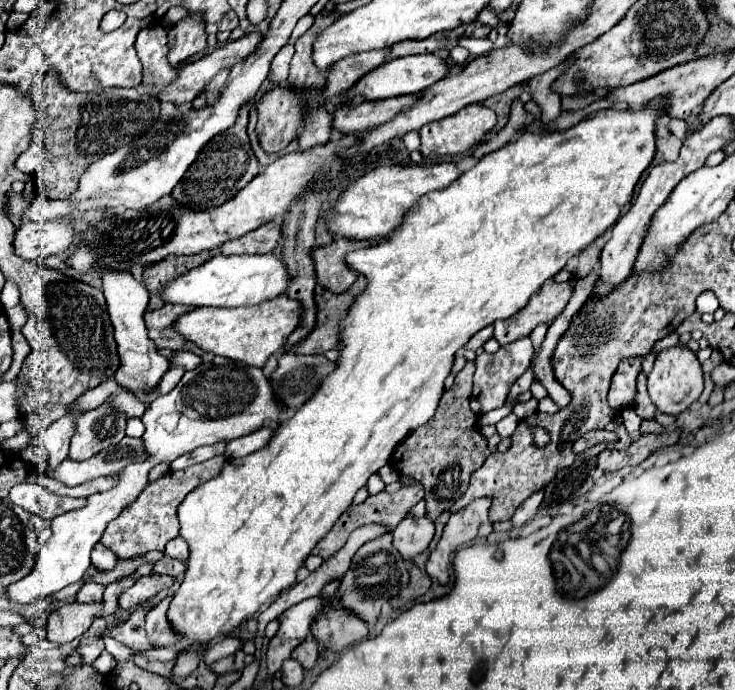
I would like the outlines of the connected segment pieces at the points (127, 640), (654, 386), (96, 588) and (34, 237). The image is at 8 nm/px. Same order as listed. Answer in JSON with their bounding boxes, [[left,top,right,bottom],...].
[[111,607,153,651],[647,345,703,415],[77,579,105,603],[15,219,75,261]]

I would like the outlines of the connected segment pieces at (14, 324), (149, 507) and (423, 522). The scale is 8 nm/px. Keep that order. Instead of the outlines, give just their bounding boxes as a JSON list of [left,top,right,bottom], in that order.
[[7,303,27,331],[101,455,227,559],[393,517,435,563]]

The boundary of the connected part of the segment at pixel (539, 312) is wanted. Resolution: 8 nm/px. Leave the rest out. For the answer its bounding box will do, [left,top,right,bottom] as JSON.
[495,281,573,345]

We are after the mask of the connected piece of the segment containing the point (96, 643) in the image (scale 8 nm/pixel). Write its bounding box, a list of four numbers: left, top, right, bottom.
[77,637,105,664]

